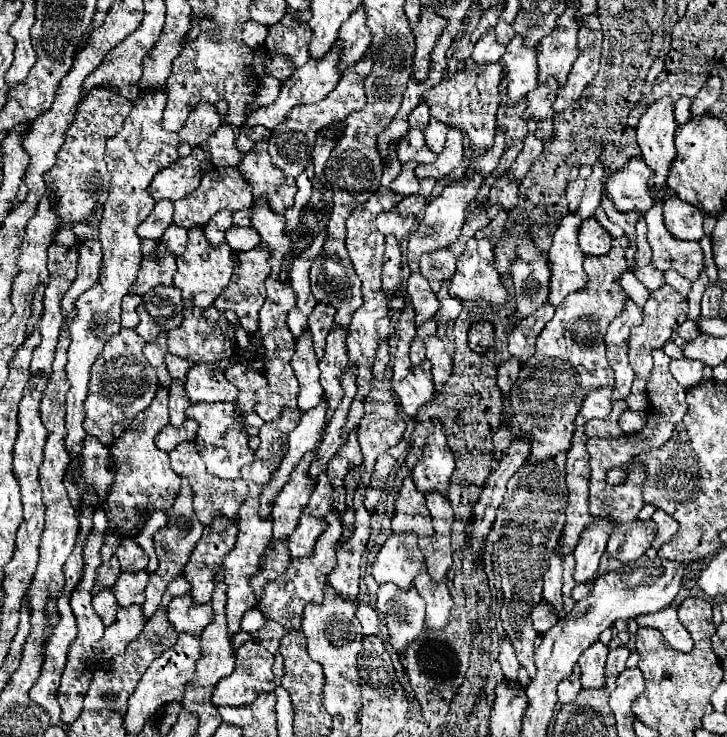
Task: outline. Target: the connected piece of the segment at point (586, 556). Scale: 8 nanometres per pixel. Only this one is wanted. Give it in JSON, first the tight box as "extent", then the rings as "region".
{"extent":[573,517,615,583],"region":[[[593,517],[593,523],[581,533],[581,539],[573,551],[575,561],[577,561],[573,579],[577,583],[585,583],[595,577],[599,561],[605,553],[605,547],[607,547],[607,541],[609,541],[613,529],[615,529],[613,519]]]}

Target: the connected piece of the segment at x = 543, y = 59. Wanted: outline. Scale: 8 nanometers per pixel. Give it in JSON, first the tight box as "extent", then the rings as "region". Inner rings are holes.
{"extent":[535,7,579,87],"region":[[[567,7],[557,19],[555,29],[535,47],[539,77],[555,77],[559,87],[567,83],[567,75],[579,55],[577,35],[579,23],[575,19],[575,7]]]}

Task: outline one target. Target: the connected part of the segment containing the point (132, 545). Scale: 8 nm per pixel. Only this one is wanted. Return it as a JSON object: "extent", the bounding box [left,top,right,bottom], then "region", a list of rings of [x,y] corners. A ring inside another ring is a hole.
{"extent":[115,537,149,571],"region":[[[131,537],[121,539],[121,543],[119,543],[115,555],[117,555],[117,559],[119,559],[123,571],[145,569],[147,563],[149,563],[149,557],[147,557],[147,553],[143,551],[143,547],[141,547],[135,539],[131,539]]]}

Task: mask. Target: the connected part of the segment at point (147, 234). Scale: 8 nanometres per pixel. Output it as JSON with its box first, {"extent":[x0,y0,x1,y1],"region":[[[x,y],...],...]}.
{"extent":[137,201,173,239],"region":[[[159,201],[153,213],[137,227],[141,239],[161,239],[165,229],[173,223],[173,201]]]}

